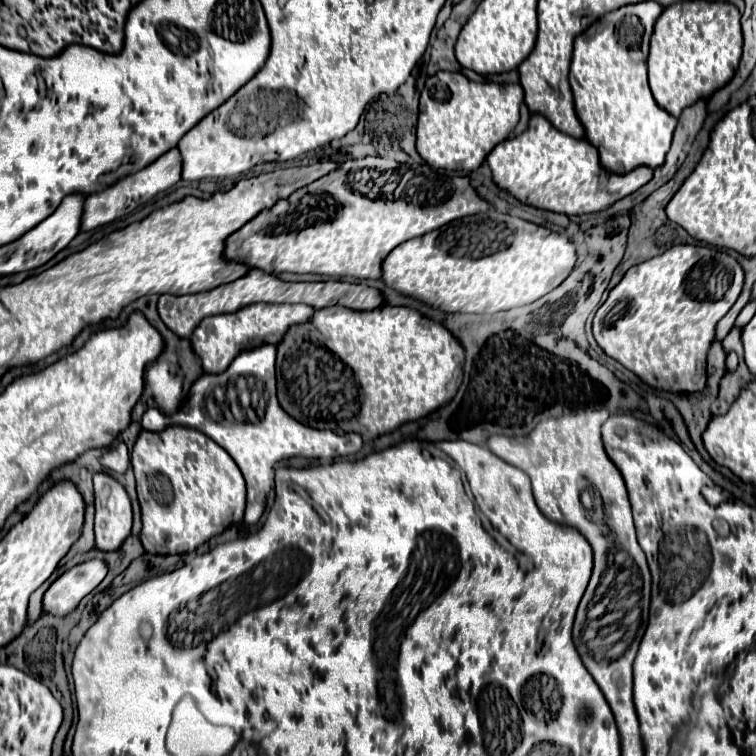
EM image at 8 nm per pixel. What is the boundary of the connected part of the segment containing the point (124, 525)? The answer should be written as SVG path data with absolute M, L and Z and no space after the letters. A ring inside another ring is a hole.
M95 474L93 484L95 484L95 542L97 542L97 548L117 550L123 544L123 540L131 534L133 512L131 512L129 494L123 488L123 484L111 478L109 474Z

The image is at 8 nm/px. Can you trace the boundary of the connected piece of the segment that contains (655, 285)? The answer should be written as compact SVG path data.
M673 246L651 260L645 260L627 270L623 280L609 292L605 304L593 318L593 336L607 356L621 362L627 370L637 374L653 388L667 392L697 392L705 388L705 358L715 340L717 322L735 304L735 298L743 290L745 272L741 264L709 246Z

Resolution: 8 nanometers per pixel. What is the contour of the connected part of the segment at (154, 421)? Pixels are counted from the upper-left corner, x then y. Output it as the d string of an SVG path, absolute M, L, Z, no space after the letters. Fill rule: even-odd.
M149 408L149 410L145 412L143 420L141 420L143 428L145 428L145 430L159 430L159 420L161 420L161 416L159 416L159 414L161 414L159 410L153 410L153 408Z

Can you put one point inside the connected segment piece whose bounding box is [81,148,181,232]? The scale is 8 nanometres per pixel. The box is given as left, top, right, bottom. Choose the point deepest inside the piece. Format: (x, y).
(122, 198)

